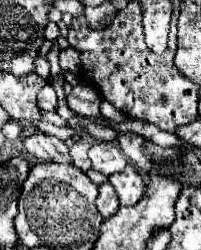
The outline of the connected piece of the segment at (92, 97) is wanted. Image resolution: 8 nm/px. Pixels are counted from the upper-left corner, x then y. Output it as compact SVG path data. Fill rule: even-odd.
M77 83L71 91L71 95L67 95L67 105L69 105L69 109L73 109L75 113L79 113L83 117L97 117L99 107L101 107L101 97L89 85Z

